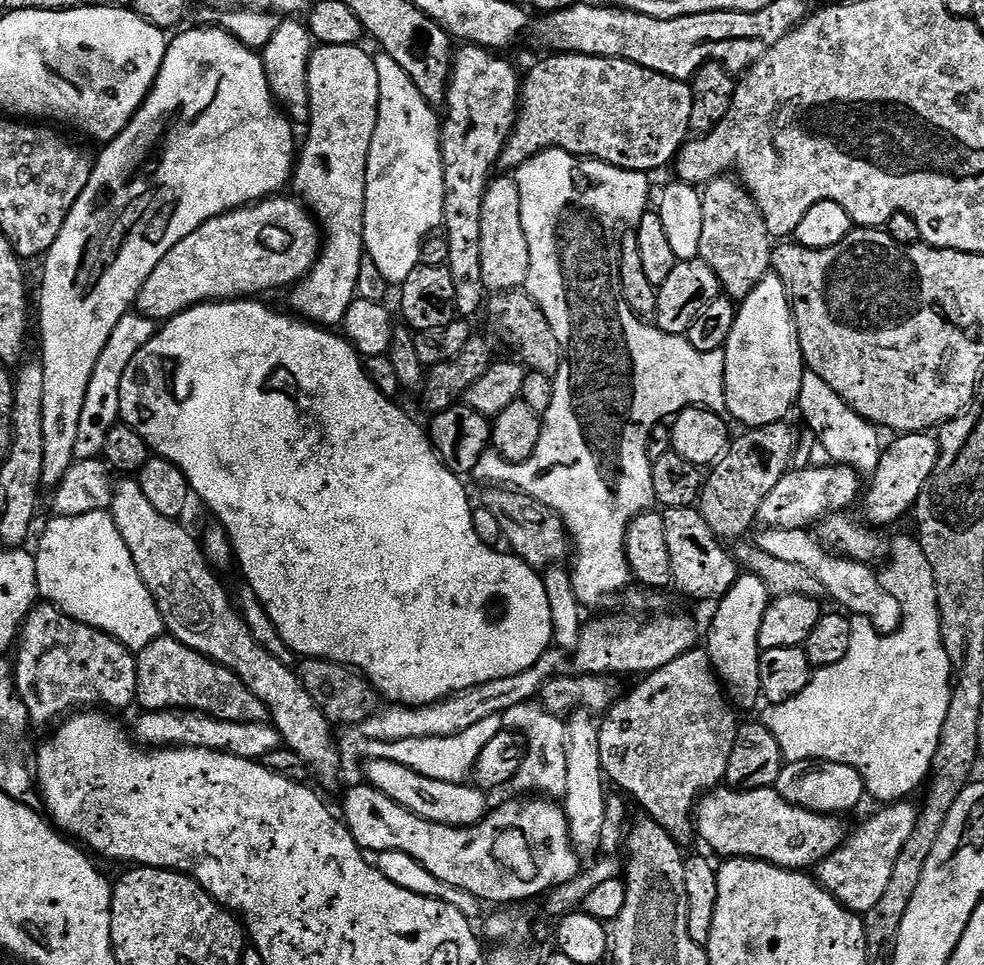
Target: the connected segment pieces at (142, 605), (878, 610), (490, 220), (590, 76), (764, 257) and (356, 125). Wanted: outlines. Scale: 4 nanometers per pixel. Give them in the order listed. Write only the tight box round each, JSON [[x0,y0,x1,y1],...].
[[34,511,165,654],[754,528,904,636],[480,175,530,293],[499,52,692,174],[699,174,773,302],[287,46,378,330]]

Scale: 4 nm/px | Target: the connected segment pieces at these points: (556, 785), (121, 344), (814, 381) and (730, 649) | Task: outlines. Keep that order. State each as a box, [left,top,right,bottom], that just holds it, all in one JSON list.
[[501,701,567,796],[74,314,157,460],[796,370,883,474],[706,573,770,710]]

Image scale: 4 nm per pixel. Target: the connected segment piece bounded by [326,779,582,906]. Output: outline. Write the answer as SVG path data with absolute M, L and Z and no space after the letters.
M360 780L346 781L340 790L326 799L326 807L332 819L348 835L349 842L364 854L382 850L405 853L427 876L434 878L434 882L456 888L462 894L470 894L470 898L480 901L481 905L518 906L514 904L530 899L535 892L544 894L553 886L572 880L582 869L582 861L566 842L562 810L551 799L532 796L526 798L530 800L512 800L498 808L493 807L482 824L471 829L456 829L411 817L399 806L394 806L394 802L372 787L371 783Z

